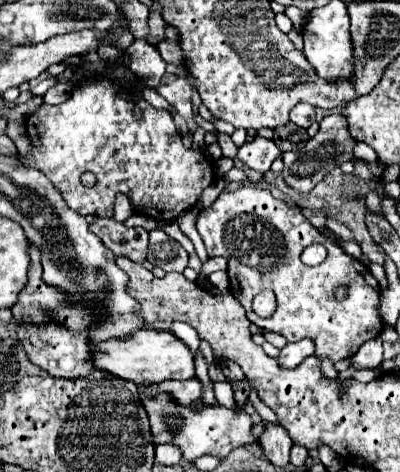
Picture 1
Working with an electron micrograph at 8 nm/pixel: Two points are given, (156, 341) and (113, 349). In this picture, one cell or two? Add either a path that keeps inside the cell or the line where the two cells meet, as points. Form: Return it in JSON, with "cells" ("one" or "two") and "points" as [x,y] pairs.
{"cells":"one","points":[[134,354]]}

